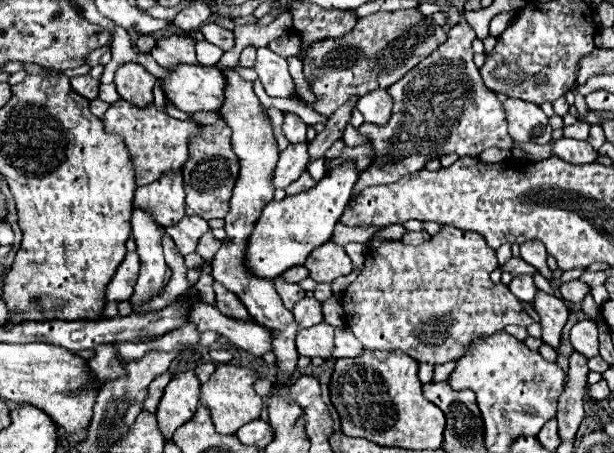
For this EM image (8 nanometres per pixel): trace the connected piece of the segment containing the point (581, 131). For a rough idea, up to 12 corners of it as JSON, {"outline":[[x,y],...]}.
{"outline":[[577,121],[565,127],[565,137],[587,139],[589,123]]}

